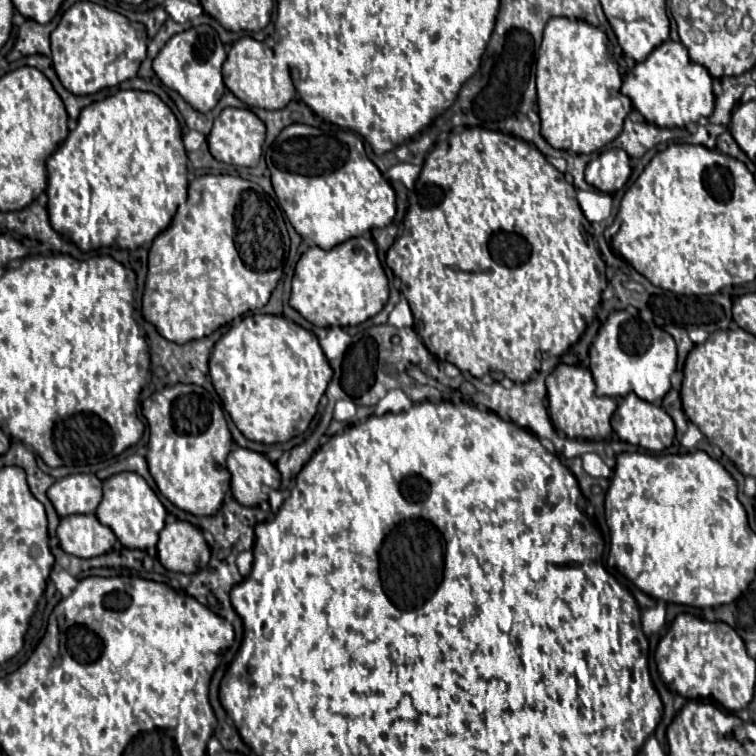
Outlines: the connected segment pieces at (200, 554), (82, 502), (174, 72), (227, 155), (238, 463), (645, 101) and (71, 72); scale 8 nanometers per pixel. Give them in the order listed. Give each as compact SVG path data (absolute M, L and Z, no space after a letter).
M188 521L168 523L158 541L160 563L178 573L196 573L210 561L210 547L198 527Z
M92 473L68 475L48 489L48 499L60 517L94 513L102 501L102 481Z
M198 25L174 35L156 55L152 67L166 87L178 91L194 109L208 113L210 109L214 109L214 105L224 93L224 81L222 81L224 59L226 49L218 33L210 25Z
M226 107L214 119L214 127L212 127L210 135L208 135L208 147L210 147L210 153L218 161L232 163L232 165L240 165L240 167L254 167L254 165L258 165L260 155L262 155L264 133L266 133L264 123L250 109Z
M234 447L226 463L232 475L232 495L242 505L258 505L268 499L268 491L278 489L280 473L266 455Z
M664 41L642 63L624 77L622 89L632 105L658 127L684 127L700 117L710 117L714 111L712 77L706 67L690 61L688 49L676 41Z
M78 1L52 31L52 61L62 85L74 95L90 95L114 87L138 73L146 57L146 27L102 5Z

